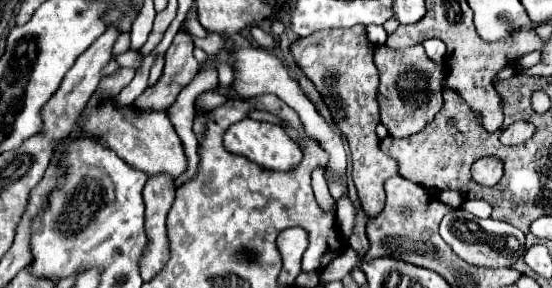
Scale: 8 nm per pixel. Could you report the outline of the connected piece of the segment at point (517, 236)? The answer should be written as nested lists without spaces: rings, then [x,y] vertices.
[[[463,209],[445,215],[439,233],[443,241],[469,265],[487,267],[487,269],[511,267],[517,259],[525,255],[525,233],[521,229],[495,219],[477,219]]]

